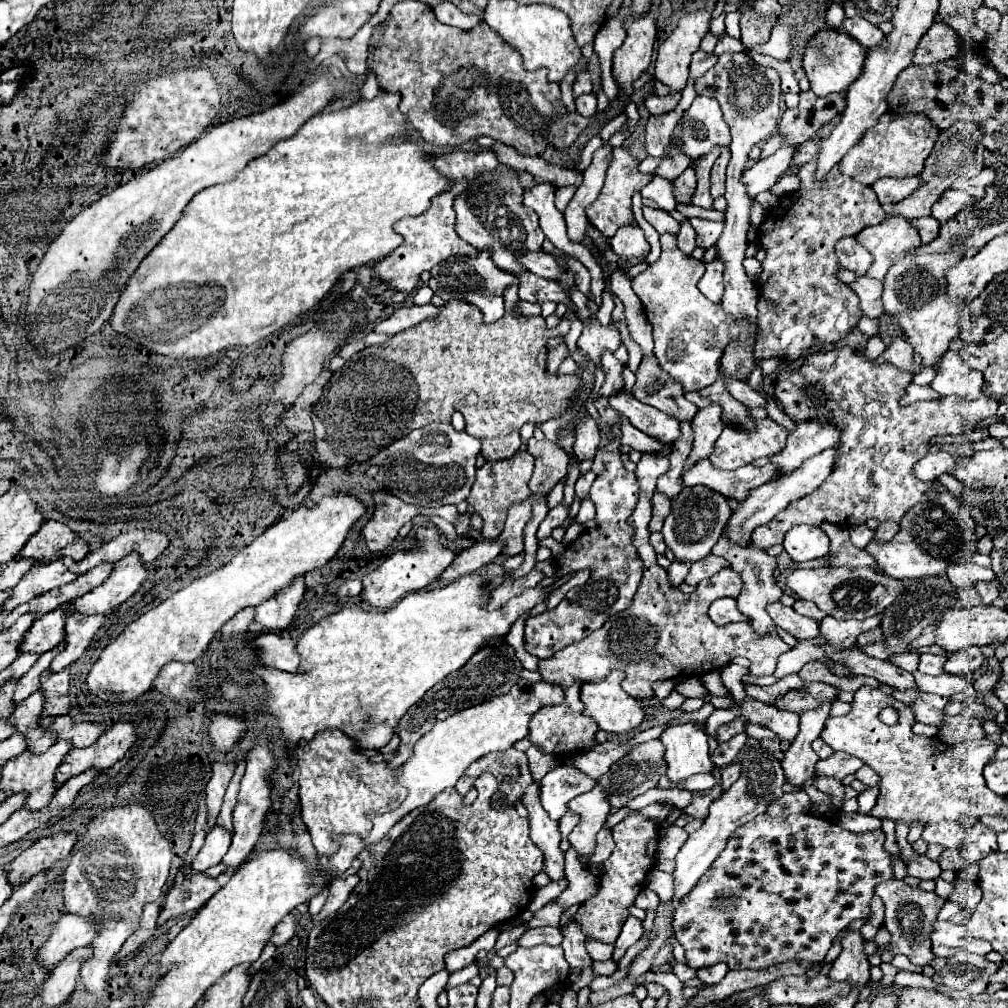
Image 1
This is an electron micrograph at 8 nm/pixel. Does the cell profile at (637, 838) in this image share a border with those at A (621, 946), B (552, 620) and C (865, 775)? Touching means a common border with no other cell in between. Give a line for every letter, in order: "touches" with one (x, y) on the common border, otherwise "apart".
A: touches (621, 929)
B: apart
C: apart

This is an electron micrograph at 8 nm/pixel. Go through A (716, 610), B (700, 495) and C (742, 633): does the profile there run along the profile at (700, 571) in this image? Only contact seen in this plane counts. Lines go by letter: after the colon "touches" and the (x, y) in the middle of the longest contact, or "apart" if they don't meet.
A: apart
B: touches (700, 559)
C: touches (713, 575)

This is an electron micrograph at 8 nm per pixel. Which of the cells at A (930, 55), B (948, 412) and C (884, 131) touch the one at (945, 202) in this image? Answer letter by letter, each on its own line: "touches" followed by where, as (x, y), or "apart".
A: apart
B: apart
C: apart

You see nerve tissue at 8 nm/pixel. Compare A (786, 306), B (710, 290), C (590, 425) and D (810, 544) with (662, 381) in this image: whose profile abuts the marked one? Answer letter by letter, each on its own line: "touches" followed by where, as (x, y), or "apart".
A: apart
B: apart
C: apart
D: apart

